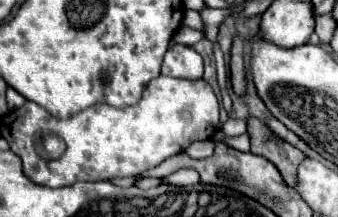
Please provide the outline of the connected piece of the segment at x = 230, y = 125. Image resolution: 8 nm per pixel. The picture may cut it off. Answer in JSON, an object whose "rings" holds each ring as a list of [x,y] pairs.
{"rings":[[[230,118],[230,120],[226,120],[224,124],[222,124],[222,132],[224,132],[224,136],[240,136],[240,134],[244,134],[246,132],[246,122],[244,120],[236,120],[236,118]]]}

